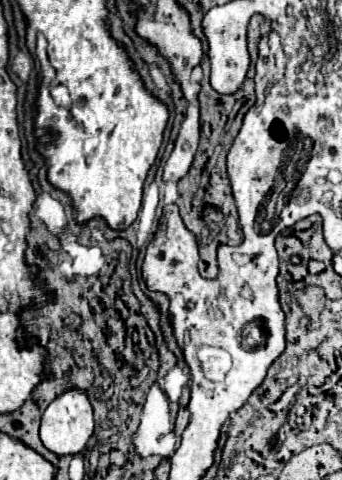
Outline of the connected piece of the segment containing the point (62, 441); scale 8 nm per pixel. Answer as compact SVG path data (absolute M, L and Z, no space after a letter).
M68 391L54 399L42 415L40 437L46 449L56 455L78 455L86 449L90 437L94 433L93 408L84 391Z

